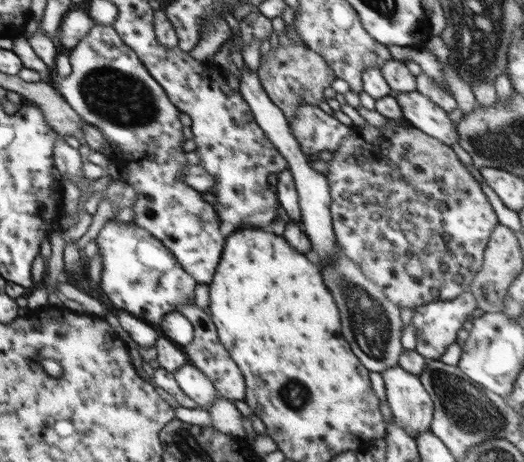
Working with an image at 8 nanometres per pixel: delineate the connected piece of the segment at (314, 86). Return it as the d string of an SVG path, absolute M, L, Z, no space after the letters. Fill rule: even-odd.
M286 32L282 43L279 42L277 48L271 48L267 56L261 59L256 72L268 97L280 107L289 123L294 121L295 111L300 104L317 105L319 101L324 101L324 90L335 79L334 72L319 53L312 51L304 43L292 42Z

